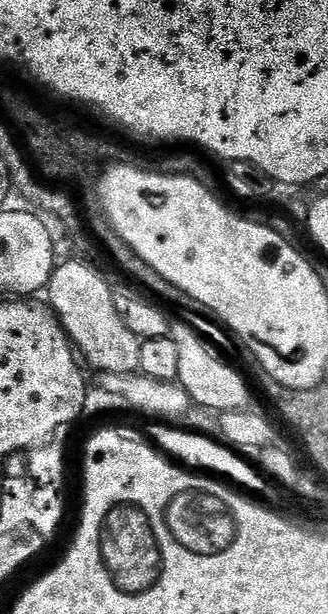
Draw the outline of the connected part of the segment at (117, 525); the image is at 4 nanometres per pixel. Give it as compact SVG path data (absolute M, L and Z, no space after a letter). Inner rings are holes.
M113 502L105 514L101 514L101 522L97 522L97 530L93 530L93 554L97 554L97 566L105 570L105 578L109 578L109 586L117 590L117 594L125 594L125 598L145 598L145 594L153 594L157 586L161 586L161 578L165 578L165 554L157 550L157 542L149 538L149 526L145 526L145 518L137 514L137 510L129 510L129 502ZM131 516L131 530L127 526L127 518Z

